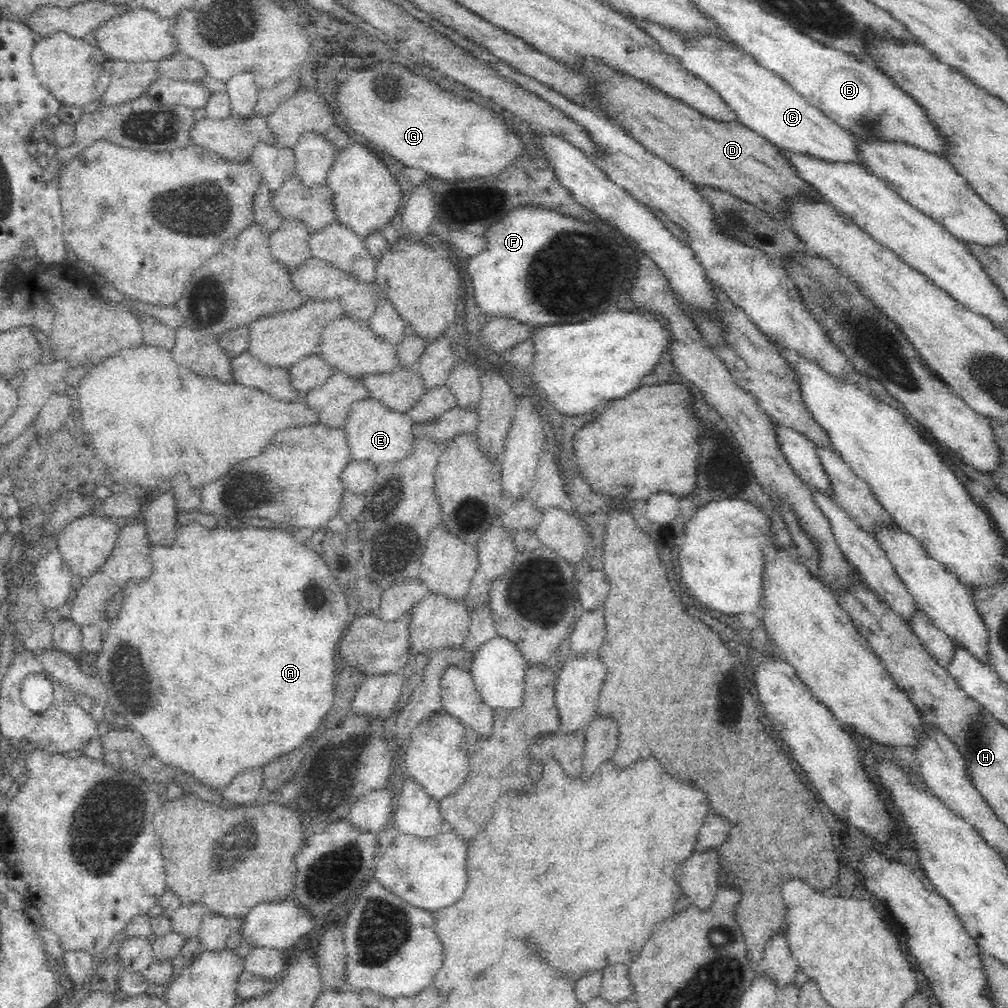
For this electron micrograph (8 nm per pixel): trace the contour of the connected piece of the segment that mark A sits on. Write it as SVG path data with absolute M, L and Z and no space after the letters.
M191 522L187 526L177 526L170 547L151 546L147 559L147 577L141 584L129 585L124 590L118 622L109 626L108 634L103 640L98 678L105 687L108 704L117 714L124 716L128 729L142 736L154 764L172 766L175 770L192 774L192 783L217 789L228 784L234 774L246 768L260 768L272 762L278 754L290 752L292 748L303 745L308 734L316 734L322 726L320 718L329 712L333 703L332 674L335 672L332 656L336 655L337 644L341 639L340 632L343 633L347 629L355 613L348 596L339 588L337 579L322 556L310 550L308 546L301 546L294 536L283 530L253 527L208 530Z

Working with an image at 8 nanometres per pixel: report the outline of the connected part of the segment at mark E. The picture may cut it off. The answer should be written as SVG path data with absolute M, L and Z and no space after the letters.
M366 398L353 402L340 426L350 461L370 461L374 465L401 462L413 452L410 418Z

